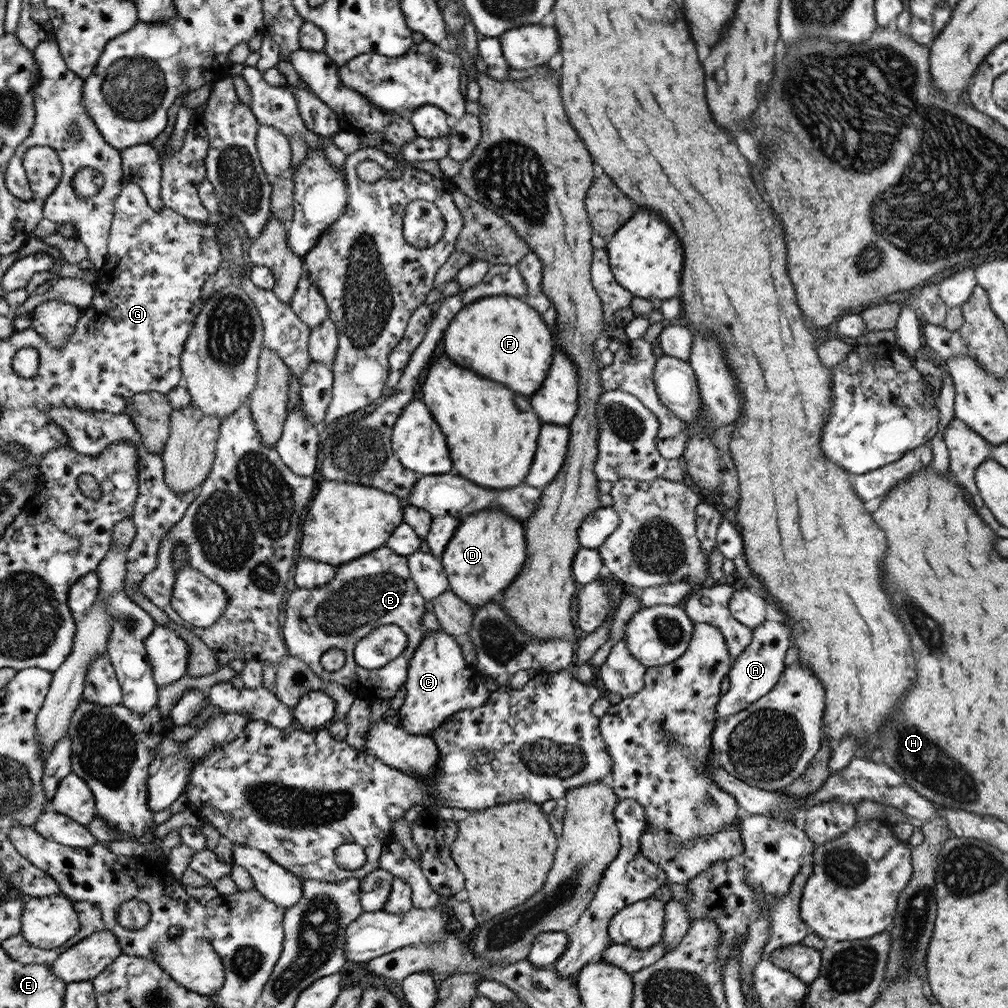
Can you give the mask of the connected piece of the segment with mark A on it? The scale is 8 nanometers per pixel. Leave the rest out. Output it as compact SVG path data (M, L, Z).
M765 621L753 631L751 643L733 660L728 674L730 686L726 694L722 695L718 701L716 721L724 720L727 716L748 708L748 705L760 700L774 688L784 671L786 650L790 648L791 640L789 628L780 622Z

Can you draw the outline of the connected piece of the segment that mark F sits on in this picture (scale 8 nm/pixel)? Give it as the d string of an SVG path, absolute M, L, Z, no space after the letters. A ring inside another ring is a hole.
M508 295L484 297L462 308L444 331L444 352L458 366L496 380L524 396L542 386L554 354L553 332L542 315L524 302Z

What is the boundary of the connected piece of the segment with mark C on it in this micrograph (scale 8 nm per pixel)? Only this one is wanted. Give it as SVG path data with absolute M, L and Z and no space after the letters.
M426 630L424 640L414 651L403 685L407 695L404 704L397 711L402 719L401 727L408 734L429 737L455 712L482 706L488 700L491 691L486 688L486 678L473 677L475 668L465 662L459 644L446 632Z

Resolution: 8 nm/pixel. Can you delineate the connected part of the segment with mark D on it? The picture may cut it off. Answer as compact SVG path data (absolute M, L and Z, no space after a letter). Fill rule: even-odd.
M483 509L470 516L463 515L458 526L440 560L449 588L477 611L486 604L500 601L504 591L522 570L527 557L525 527L517 518L500 509Z

